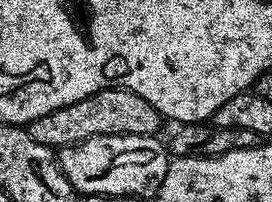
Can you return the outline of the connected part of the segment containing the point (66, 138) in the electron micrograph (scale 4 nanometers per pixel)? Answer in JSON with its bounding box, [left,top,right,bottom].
[25,89,165,151]

